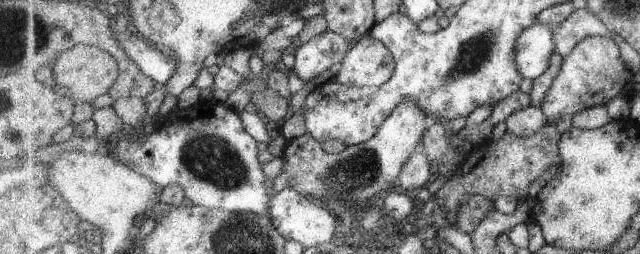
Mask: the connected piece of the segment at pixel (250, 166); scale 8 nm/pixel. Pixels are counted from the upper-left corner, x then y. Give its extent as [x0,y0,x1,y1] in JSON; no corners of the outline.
[116,103,273,216]

